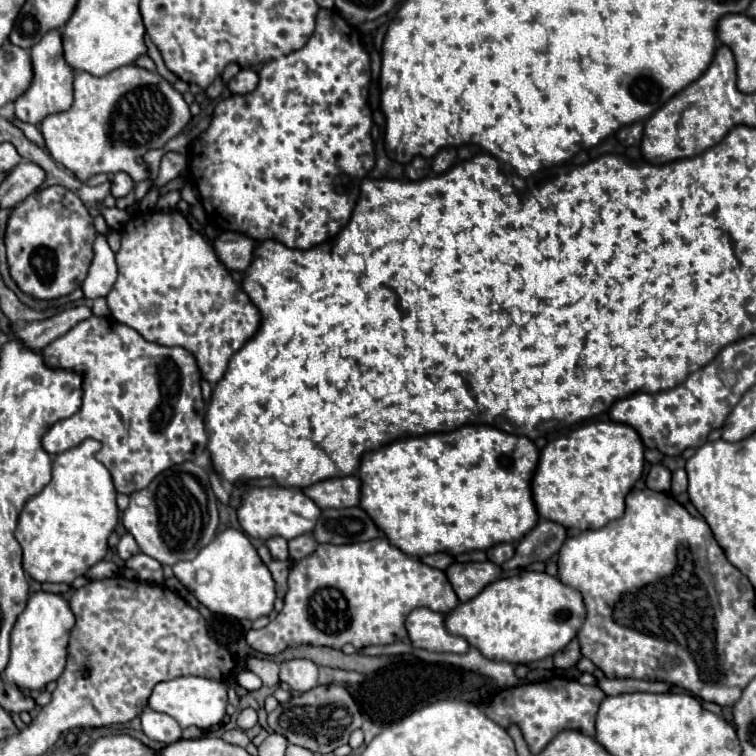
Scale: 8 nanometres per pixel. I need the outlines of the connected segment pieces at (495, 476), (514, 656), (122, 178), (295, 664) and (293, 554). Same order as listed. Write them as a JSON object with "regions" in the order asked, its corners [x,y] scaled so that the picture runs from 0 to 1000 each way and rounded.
{"regions":[[[[638,560],[614,562],[595,573],[534,578],[479,604],[474,623],[479,636],[476,671],[497,689],[519,721],[545,737],[571,731],[608,734],[627,726],[643,729],[667,716],[683,718],[712,689],[701,647],[712,604],[714,597],[698,578],[675,575]]],[[[693,755],[659,766],[619,798],[608,798],[590,813],[590,832],[614,843],[643,872],[696,880],[743,861],[762,843],[772,819],[775,803],[767,782],[725,758]]],[[[159,226],[148,234],[148,258],[156,263],[156,261],[167,261],[172,253],[177,250],[177,239],[169,229]]],[[[384,872],[370,880],[370,901],[381,903],[392,917],[405,917],[421,906],[421,880],[407,872]]],[[[405,705],[405,708],[397,708],[397,710],[386,713],[386,716],[381,716],[381,724],[384,724],[384,739],[397,742],[397,739],[402,739],[402,737],[407,737],[410,731],[418,729],[421,716],[418,716],[413,708]]]]}

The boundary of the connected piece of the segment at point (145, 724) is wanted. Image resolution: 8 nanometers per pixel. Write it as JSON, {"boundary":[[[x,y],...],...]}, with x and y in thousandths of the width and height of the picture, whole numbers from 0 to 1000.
{"boundary":[[[190,938],[188,946],[188,967],[201,978],[201,980],[214,980],[214,983],[230,983],[241,975],[241,964],[233,951],[228,951],[220,943],[204,940],[204,938]]]}

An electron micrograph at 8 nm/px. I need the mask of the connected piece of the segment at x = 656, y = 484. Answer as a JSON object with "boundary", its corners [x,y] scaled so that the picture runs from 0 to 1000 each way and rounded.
{"boundary":[[[862,615],[860,626],[854,631],[854,642],[865,649],[886,649],[886,636],[889,636],[889,626],[886,620],[881,620],[878,615]]]}

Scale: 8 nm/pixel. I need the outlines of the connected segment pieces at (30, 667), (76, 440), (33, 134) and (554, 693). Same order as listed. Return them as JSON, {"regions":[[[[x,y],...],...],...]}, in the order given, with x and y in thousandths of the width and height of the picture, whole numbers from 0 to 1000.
{"regions":[[[[50,782],[37,792],[32,811],[24,816],[16,843],[13,843],[13,874],[3,888],[3,896],[11,903],[19,903],[26,911],[48,914],[58,911],[61,903],[74,901],[85,888],[90,840],[98,827],[98,813],[79,787]]],[[[122,417],[119,422],[106,425],[87,443],[77,446],[63,459],[58,459],[56,467],[66,485],[111,493],[111,528],[106,544],[85,557],[77,557],[56,581],[56,589],[66,602],[90,597],[116,578],[127,581],[135,586],[132,602],[127,607],[146,623],[153,649],[172,655],[177,649],[196,644],[196,639],[217,620],[243,610],[257,610],[272,597],[272,536],[265,517],[265,491],[259,483],[259,472],[243,459],[217,459],[209,454],[198,454],[183,438],[151,425],[148,419]]],[[[17,157],[16,163],[21,165],[24,169],[29,171],[30,176],[40,184],[42,188],[48,189],[54,196],[60,196],[60,188],[56,181],[56,177],[49,171],[48,167],[28,161],[24,157]]],[[[735,896],[714,903],[698,903],[698,906],[667,911],[646,930],[646,935],[640,935],[640,940],[648,951],[653,951],[664,962],[672,962],[675,956],[688,959],[701,993],[712,999],[733,978],[733,972],[738,972],[746,964],[762,964],[783,975],[788,967],[786,964],[788,943],[799,922],[802,919],[794,909],[778,909],[778,906],[767,906],[759,898]]]]}

